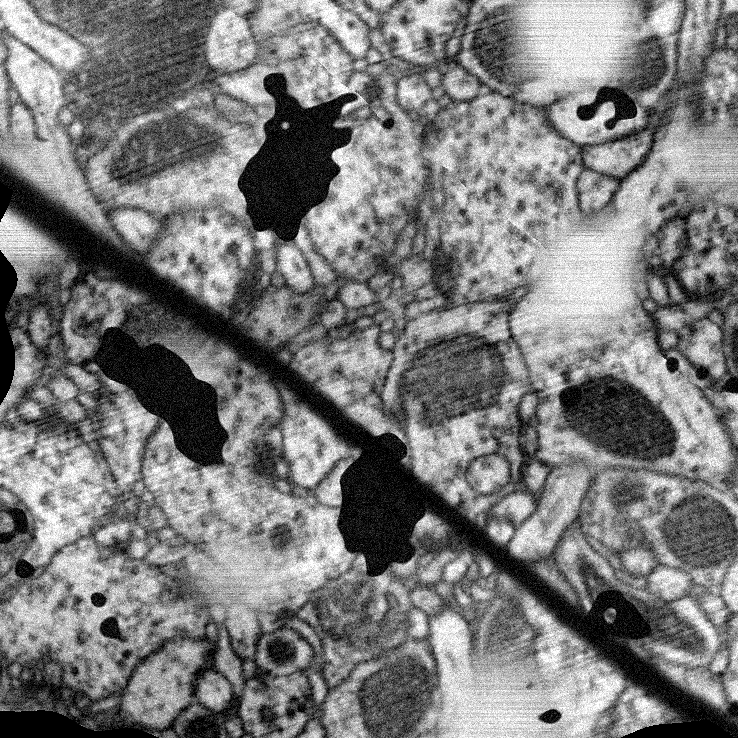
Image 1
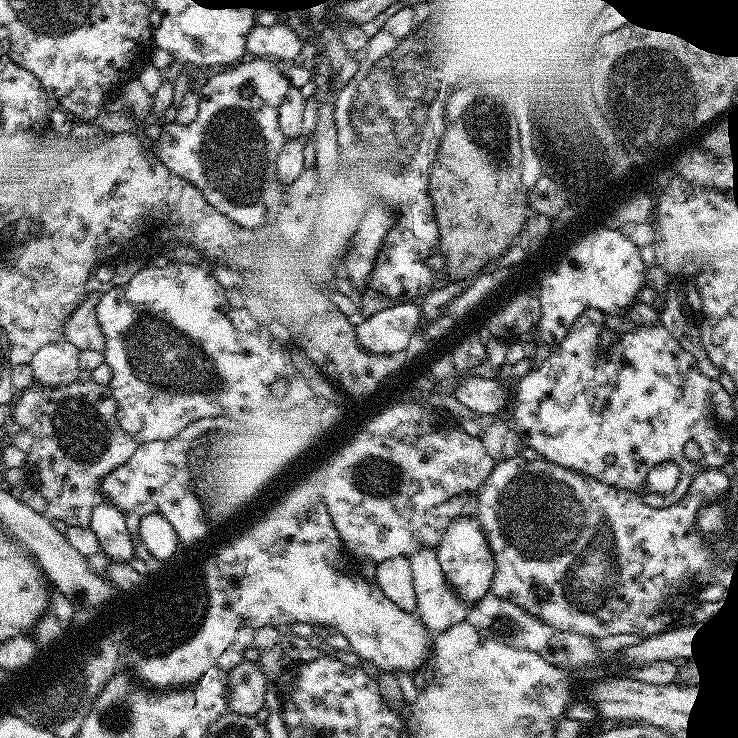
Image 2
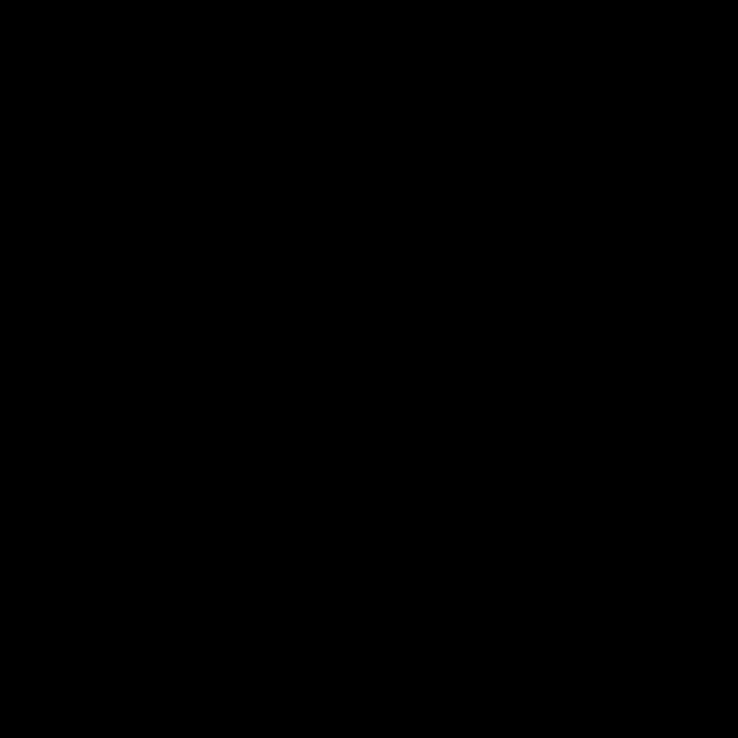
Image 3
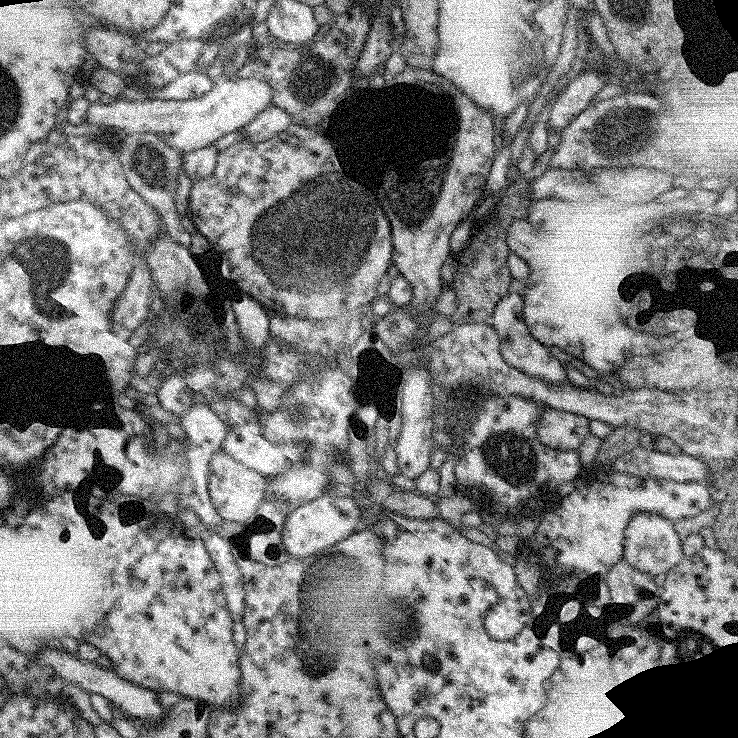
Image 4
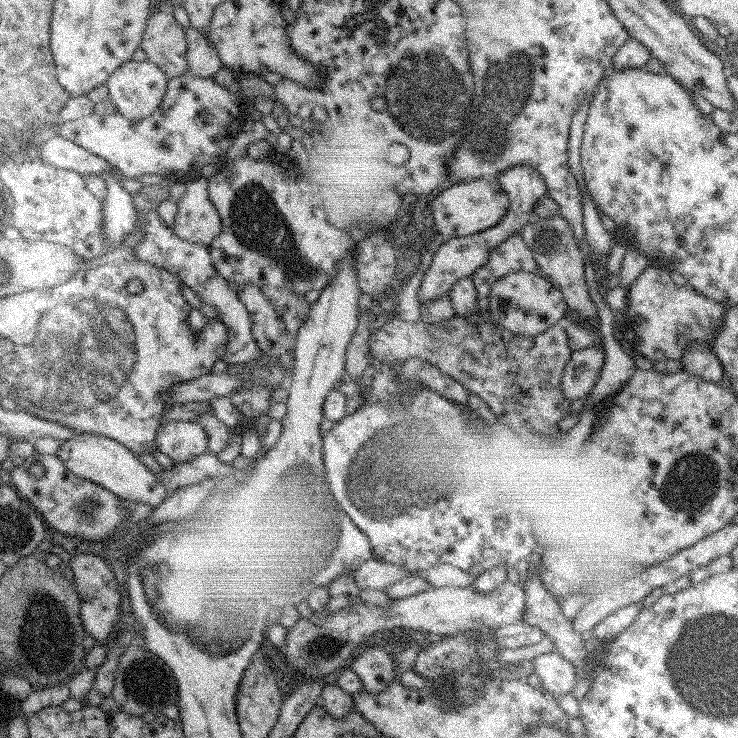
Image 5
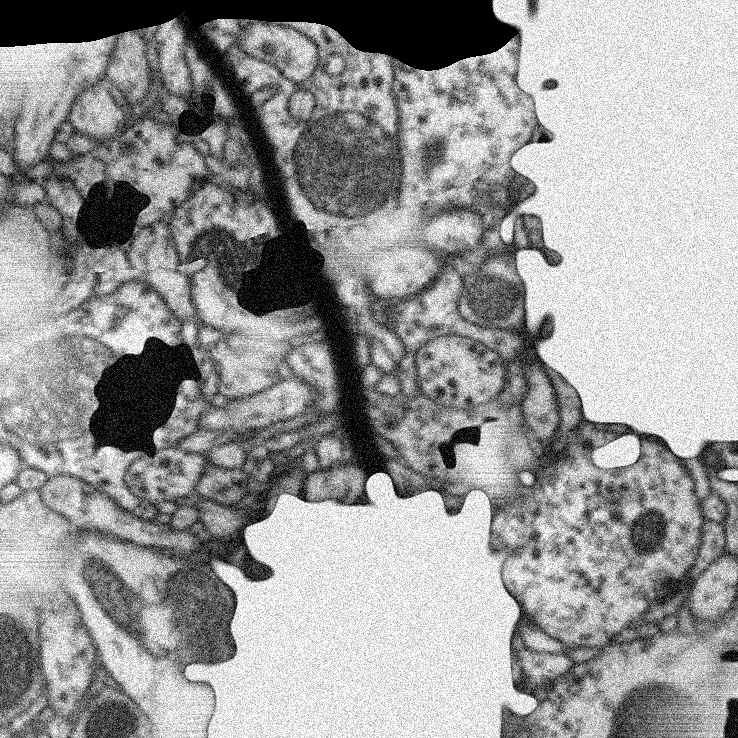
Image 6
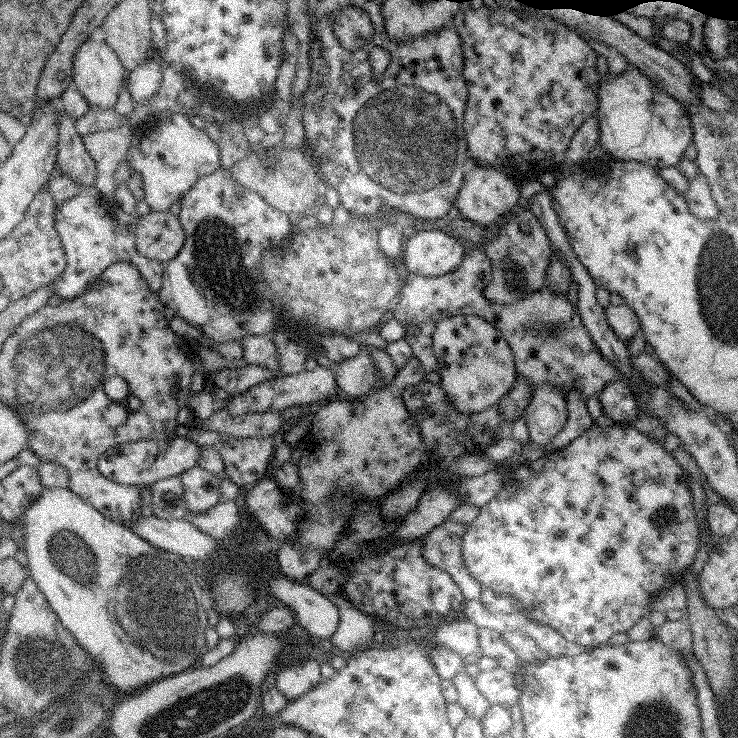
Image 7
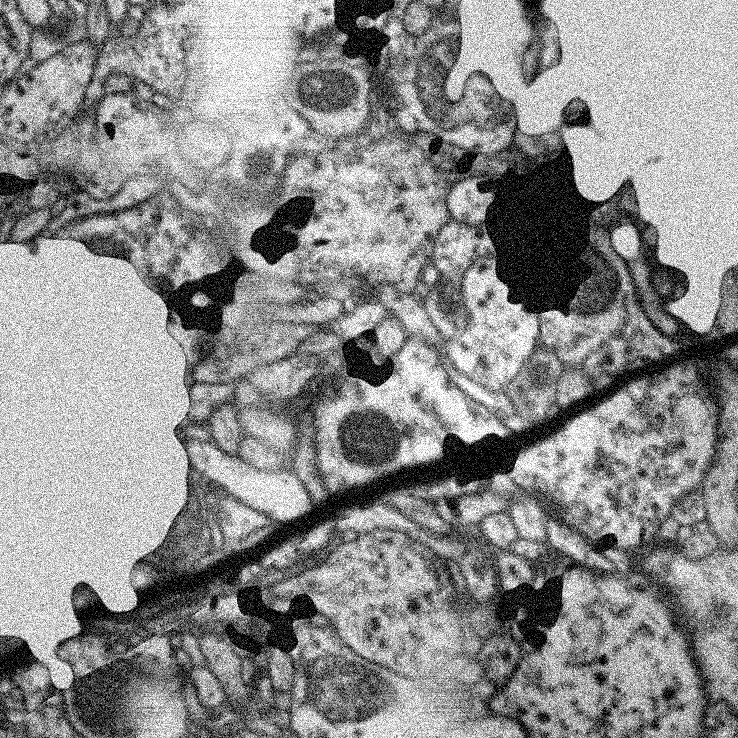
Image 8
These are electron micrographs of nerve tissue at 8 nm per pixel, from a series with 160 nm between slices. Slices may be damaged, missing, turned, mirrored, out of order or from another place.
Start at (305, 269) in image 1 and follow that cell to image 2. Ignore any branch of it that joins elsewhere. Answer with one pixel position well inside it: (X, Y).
(393, 330)

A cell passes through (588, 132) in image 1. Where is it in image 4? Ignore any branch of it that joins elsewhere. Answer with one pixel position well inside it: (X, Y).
(314, 526)

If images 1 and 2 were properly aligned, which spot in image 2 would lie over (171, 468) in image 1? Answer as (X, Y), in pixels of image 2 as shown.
(111, 182)

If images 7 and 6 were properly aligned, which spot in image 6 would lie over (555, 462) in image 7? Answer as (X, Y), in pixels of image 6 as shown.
(544, 468)

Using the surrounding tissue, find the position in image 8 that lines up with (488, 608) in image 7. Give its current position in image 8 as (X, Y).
(513, 498)

